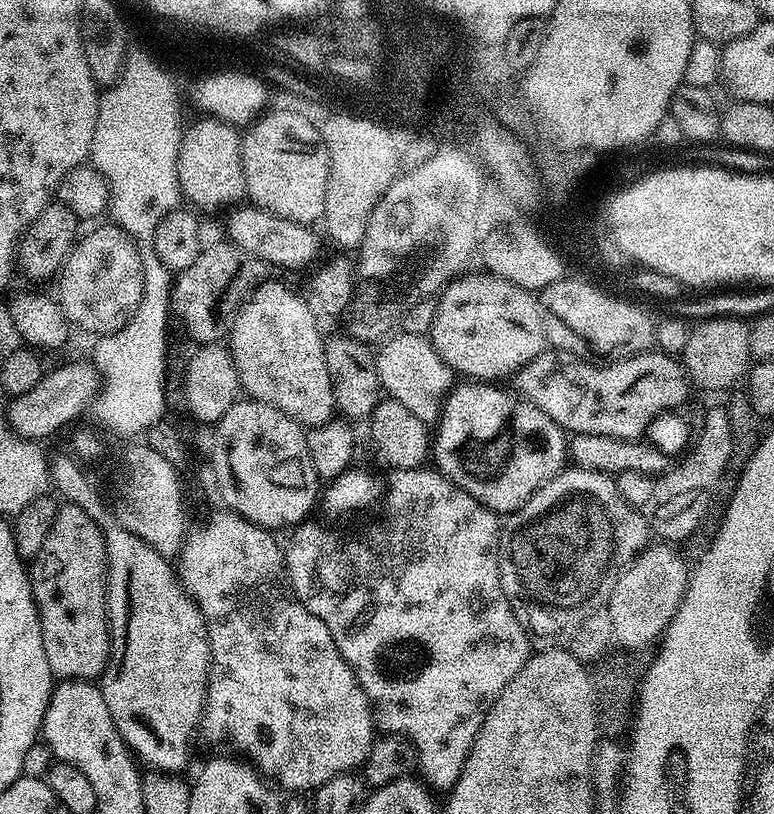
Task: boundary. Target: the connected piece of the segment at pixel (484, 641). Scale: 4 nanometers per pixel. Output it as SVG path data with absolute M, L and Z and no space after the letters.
M425 466L410 470L397 468L391 475L392 477L386 480L386 491L382 497L384 528L388 532L378 533L376 540L347 540L346 537L339 536L338 533L331 532L330 529L323 528L320 524L301 523L291 533L293 536L288 548L286 544L284 567L292 592L300 599L302 606L306 606L310 614L314 614L314 618L326 622L326 630L330 630L330 638L334 638L334 646L338 646L338 654L342 654L350 670L354 670L366 698L373 706L374 723L377 729L384 734L404 736L407 740L411 740L412 745L416 747L416 763L424 783L437 793L447 794L458 782L462 766L472 752L474 738L486 714L492 709L494 702L502 694L502 690L506 690L510 678L514 678L514 674L518 674L518 670L522 670L522 666L528 661L530 636L520 619L516 617L516 612L510 606L502 590L500 581L502 524L497 513L482 506L482 502L470 498L466 490L462 490L457 484L446 479L440 471L433 470L431 467Z

